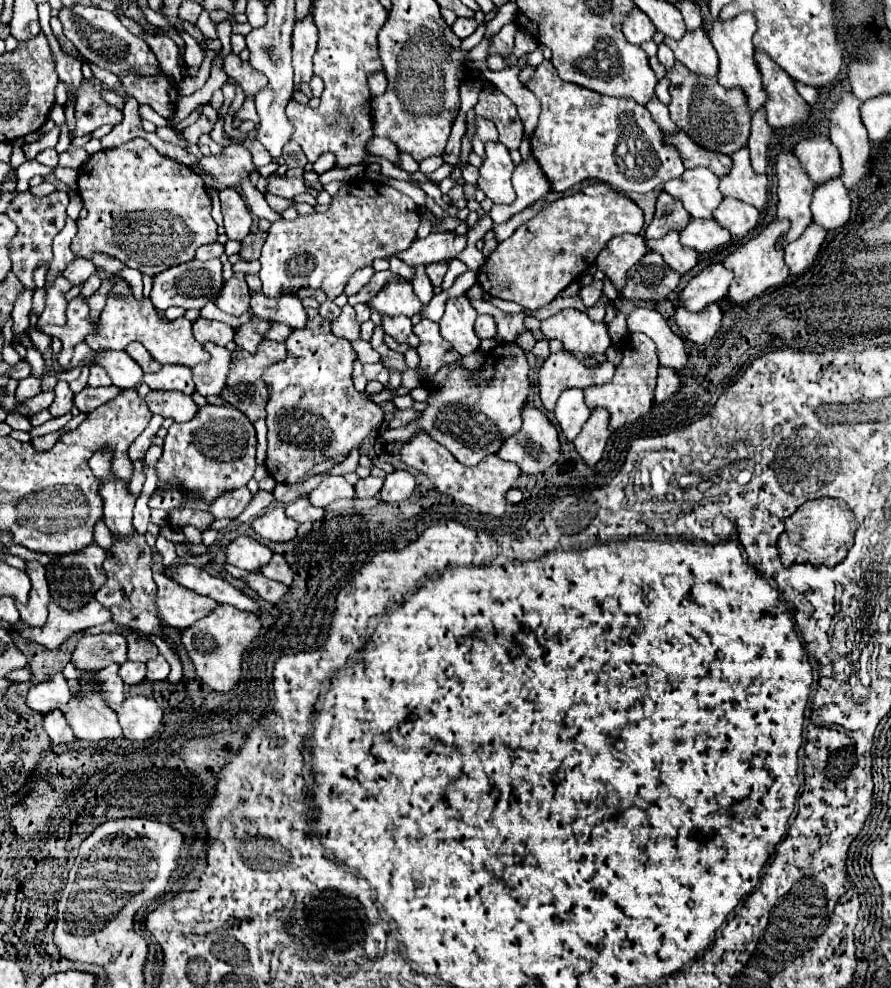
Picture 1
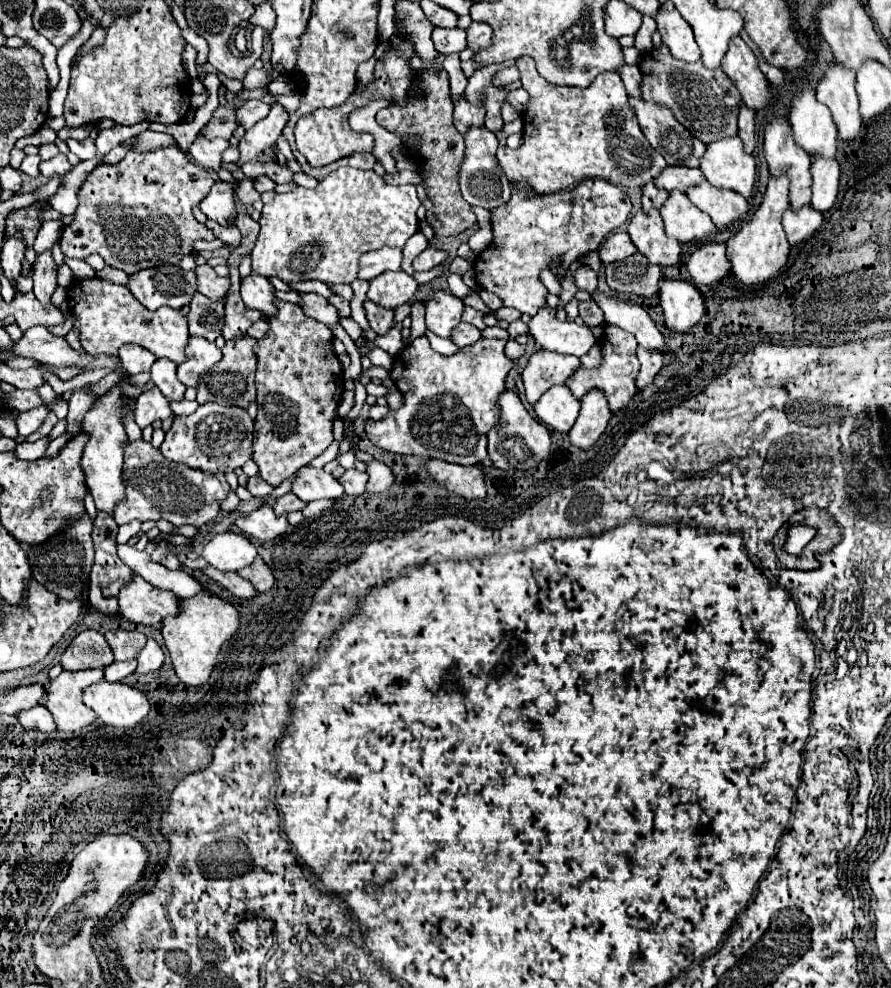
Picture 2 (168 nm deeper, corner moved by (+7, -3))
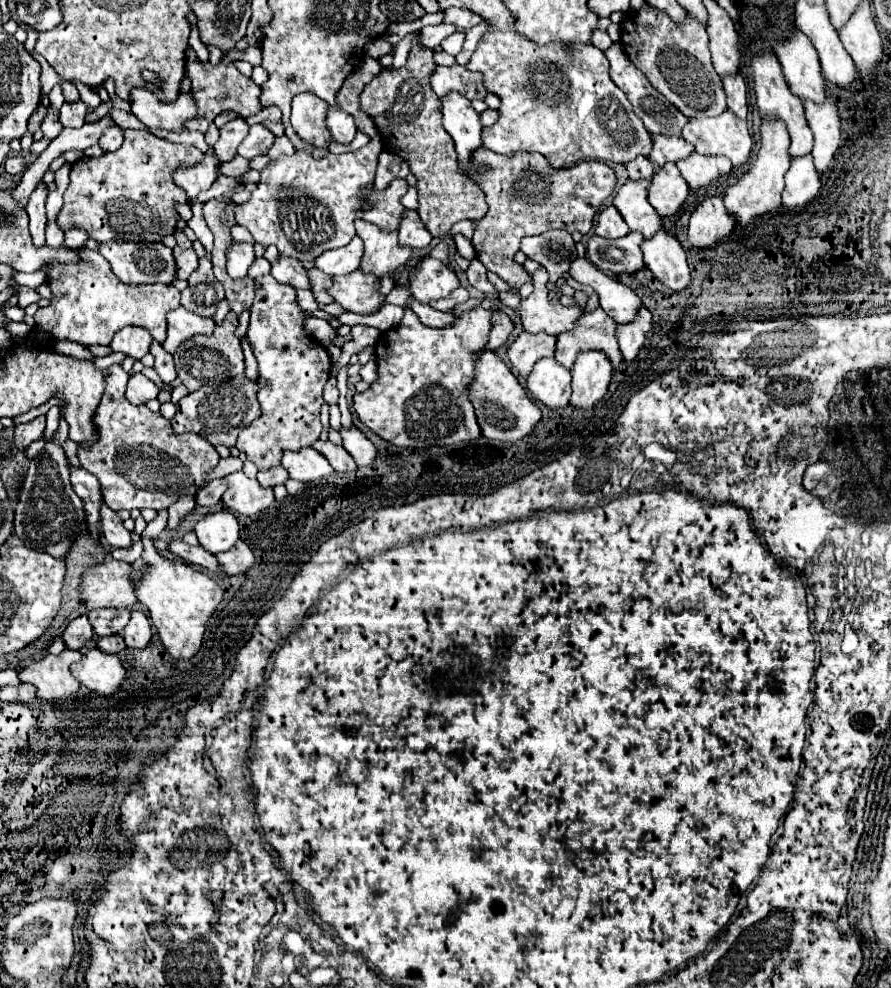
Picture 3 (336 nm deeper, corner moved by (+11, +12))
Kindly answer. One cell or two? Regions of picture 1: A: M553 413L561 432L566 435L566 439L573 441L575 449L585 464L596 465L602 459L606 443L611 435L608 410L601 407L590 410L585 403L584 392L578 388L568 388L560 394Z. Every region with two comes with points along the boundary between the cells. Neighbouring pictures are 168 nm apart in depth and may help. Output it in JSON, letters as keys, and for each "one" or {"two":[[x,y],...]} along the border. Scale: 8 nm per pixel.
{"A":{"two":[[591,410],[581,426],[573,441]]}}

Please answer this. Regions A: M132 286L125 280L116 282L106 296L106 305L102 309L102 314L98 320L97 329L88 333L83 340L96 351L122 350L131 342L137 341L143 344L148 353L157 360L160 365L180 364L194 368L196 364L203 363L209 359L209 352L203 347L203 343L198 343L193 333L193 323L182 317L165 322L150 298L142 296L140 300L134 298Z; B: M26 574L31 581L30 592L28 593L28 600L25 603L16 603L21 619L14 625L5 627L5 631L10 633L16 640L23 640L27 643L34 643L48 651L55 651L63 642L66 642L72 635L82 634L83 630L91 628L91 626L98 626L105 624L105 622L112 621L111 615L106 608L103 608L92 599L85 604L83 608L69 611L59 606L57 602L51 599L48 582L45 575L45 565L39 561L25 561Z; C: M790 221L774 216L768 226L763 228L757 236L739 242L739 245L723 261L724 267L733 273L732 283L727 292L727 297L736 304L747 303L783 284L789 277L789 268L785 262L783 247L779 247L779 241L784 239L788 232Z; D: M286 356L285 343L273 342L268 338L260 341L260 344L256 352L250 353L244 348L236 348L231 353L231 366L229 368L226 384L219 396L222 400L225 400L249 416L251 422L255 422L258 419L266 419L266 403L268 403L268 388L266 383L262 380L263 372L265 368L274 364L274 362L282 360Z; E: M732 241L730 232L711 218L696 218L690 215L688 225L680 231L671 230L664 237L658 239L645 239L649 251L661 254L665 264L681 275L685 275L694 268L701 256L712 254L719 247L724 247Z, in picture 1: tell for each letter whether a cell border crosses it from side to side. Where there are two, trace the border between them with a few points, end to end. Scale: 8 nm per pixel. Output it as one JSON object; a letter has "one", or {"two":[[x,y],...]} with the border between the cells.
{"A":"one","B":{"two":[[51,599],[47,603],[47,615],[43,624],[34,626],[21,619]]},"C":"one","D":"one","E":{"two":[[679,231],[678,239],[683,244],[691,247],[700,256]]}}

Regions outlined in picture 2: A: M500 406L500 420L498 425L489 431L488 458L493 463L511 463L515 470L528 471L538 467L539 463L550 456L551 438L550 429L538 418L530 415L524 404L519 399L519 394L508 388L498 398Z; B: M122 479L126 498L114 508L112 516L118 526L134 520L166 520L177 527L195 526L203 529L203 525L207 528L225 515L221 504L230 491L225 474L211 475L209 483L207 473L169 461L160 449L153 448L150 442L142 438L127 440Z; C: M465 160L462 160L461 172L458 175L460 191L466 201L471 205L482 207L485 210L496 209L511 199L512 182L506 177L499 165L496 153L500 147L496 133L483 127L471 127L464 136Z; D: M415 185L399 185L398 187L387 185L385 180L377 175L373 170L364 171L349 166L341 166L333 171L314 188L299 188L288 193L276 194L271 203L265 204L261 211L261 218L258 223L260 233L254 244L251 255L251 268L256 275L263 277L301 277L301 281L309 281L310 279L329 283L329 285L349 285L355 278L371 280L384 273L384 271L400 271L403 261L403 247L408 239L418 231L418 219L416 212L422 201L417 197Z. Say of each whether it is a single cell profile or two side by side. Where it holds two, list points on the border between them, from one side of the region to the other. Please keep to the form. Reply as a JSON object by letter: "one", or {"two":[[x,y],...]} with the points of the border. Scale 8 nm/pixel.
{"A":"one","B":"one","C":"one","D":{"two":[[402,247],[385,245],[367,251],[357,262],[358,277]]}}

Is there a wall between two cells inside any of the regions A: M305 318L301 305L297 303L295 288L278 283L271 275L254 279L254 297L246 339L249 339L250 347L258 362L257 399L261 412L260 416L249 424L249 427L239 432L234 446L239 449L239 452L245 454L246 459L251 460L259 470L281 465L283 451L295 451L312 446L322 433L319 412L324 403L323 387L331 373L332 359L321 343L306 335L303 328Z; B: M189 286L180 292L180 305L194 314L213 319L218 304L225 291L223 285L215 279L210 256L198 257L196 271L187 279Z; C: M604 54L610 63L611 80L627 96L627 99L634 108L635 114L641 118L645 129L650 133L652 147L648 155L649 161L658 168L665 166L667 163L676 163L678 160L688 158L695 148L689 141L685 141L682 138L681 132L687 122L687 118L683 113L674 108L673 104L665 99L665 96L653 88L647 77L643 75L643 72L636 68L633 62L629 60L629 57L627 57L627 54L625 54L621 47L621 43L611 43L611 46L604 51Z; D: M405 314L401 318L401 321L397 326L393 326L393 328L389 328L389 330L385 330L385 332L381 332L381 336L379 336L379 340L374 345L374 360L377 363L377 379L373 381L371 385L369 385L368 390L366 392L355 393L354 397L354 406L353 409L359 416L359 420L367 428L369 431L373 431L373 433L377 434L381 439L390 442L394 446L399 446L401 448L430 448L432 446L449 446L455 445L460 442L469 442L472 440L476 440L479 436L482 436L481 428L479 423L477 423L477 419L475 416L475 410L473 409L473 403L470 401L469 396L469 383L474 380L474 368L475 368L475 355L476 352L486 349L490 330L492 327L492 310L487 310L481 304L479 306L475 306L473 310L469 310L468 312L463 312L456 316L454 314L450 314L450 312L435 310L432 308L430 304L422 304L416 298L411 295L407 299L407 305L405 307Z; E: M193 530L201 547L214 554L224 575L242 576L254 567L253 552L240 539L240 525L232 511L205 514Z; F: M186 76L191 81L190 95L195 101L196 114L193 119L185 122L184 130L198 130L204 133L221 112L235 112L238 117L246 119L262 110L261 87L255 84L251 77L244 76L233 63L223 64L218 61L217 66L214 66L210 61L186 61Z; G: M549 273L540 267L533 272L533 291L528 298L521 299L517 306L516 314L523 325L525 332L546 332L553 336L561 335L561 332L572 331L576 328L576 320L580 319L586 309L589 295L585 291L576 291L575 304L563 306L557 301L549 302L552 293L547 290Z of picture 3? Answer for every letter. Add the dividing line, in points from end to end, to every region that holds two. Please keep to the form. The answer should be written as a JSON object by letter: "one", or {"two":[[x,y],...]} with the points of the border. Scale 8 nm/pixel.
{"A":"one","B":"one","C":{"two":[[650,133],[666,134],[681,136]]},"D":{"two":[[406,307],[430,327],[446,326],[457,316]]},"E":{"two":[[239,538],[229,549],[218,551],[214,555]]},"F":"one","G":"one"}

